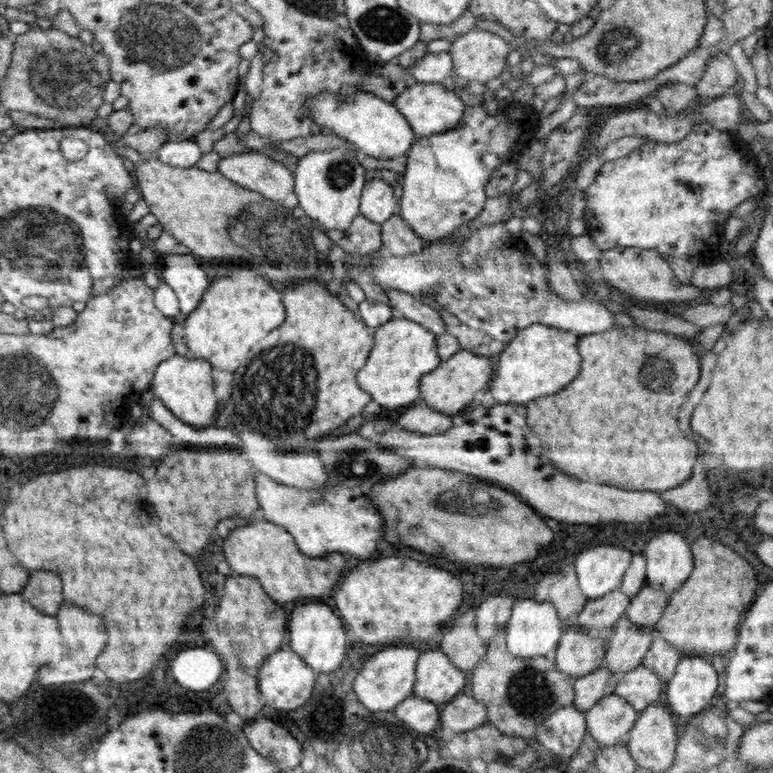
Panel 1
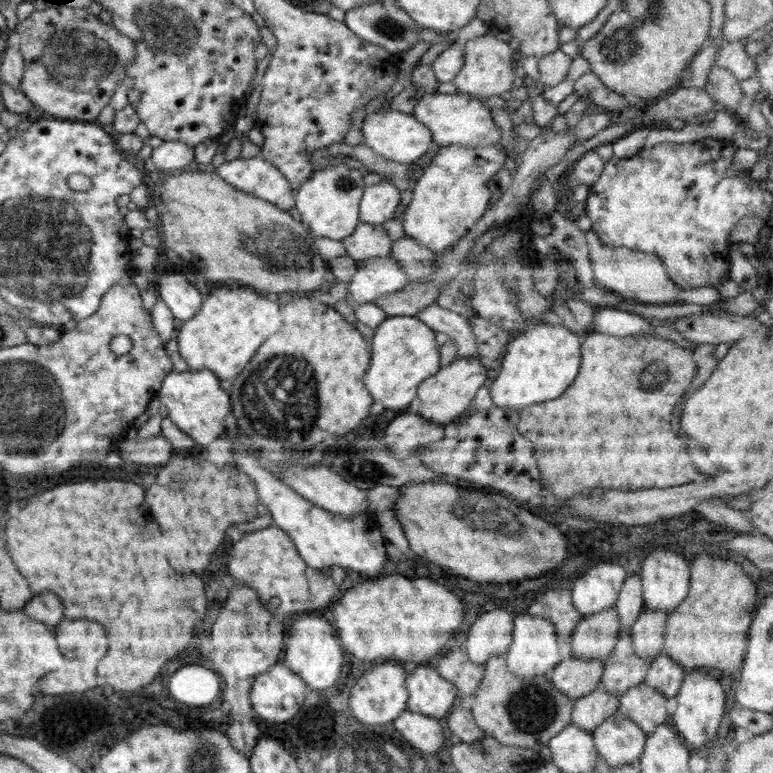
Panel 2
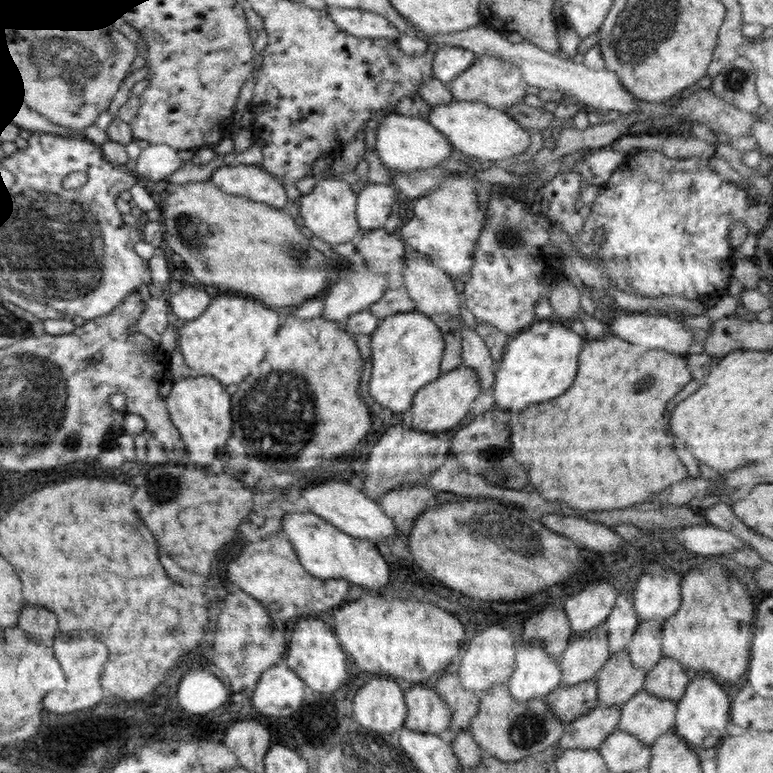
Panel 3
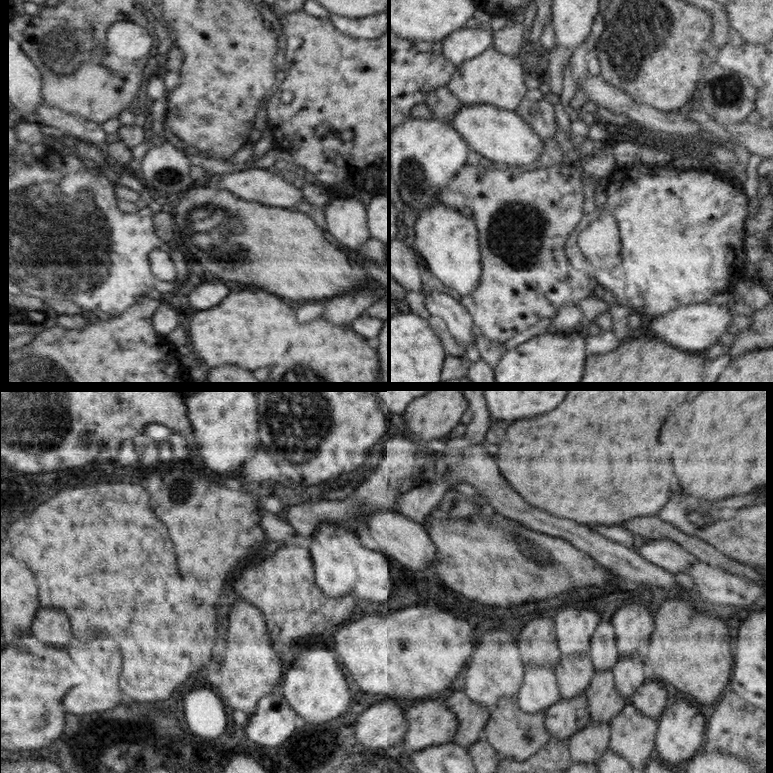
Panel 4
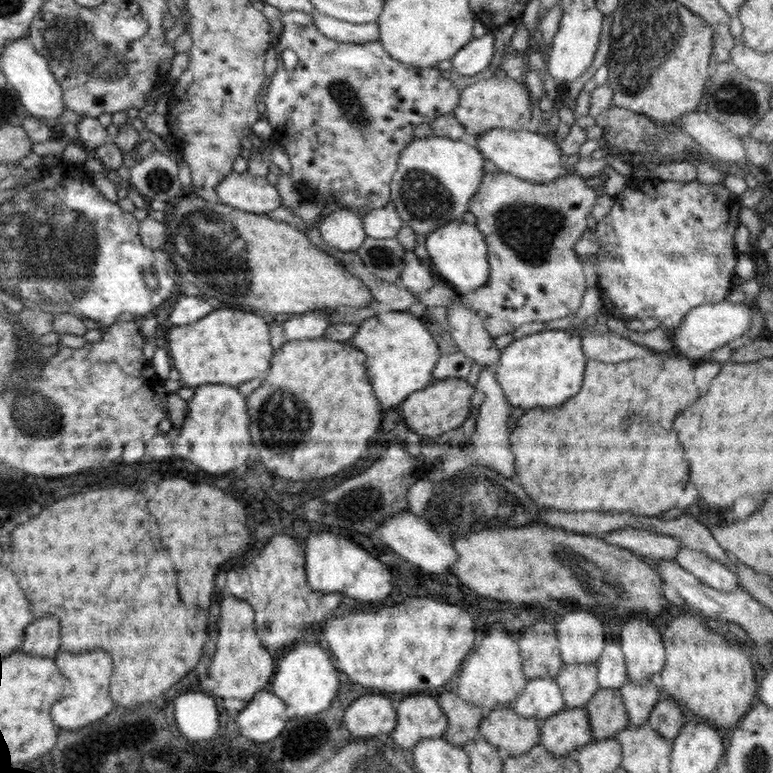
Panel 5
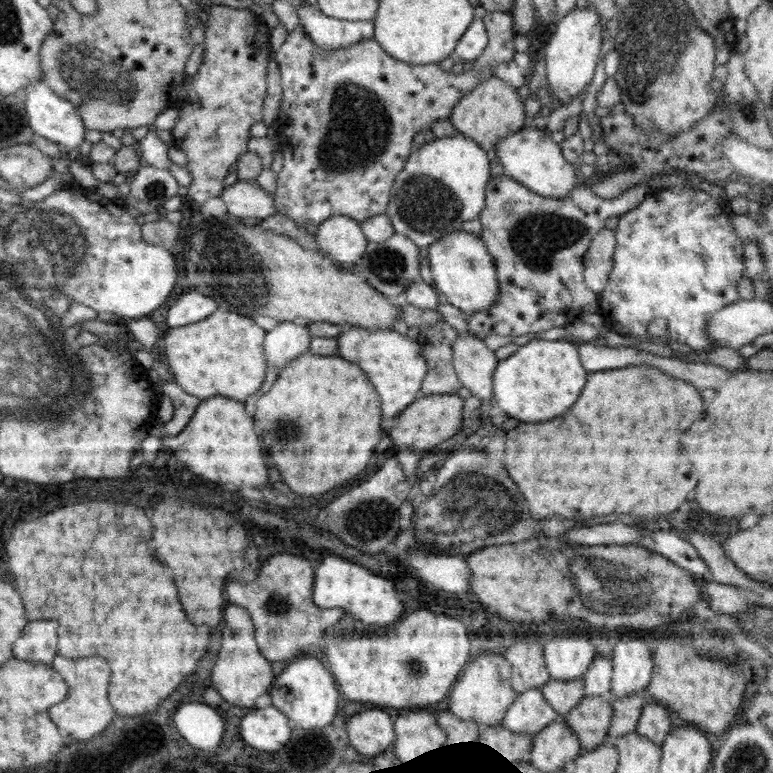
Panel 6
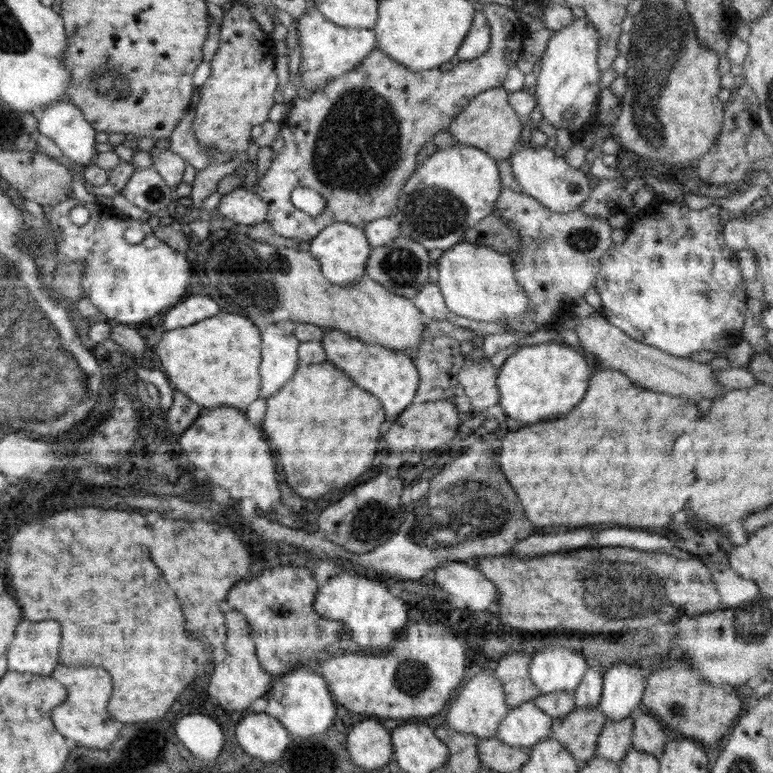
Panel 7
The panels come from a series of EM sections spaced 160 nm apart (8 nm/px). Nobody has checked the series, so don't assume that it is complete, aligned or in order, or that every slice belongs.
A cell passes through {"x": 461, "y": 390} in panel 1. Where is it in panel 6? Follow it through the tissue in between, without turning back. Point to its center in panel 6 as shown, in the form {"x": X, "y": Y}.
{"x": 430, "y": 420}

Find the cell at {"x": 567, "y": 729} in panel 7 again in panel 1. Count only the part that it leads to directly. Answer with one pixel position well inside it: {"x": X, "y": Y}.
{"x": 627, "y": 649}

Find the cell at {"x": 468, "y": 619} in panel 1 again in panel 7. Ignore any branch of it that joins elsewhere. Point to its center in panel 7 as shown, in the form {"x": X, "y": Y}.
{"x": 464, "y": 763}

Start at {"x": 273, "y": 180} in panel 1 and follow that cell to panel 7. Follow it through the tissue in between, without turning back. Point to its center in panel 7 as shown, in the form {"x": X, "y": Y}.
{"x": 244, "y": 207}

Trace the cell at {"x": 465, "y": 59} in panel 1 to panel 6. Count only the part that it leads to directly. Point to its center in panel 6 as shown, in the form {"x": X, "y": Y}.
{"x": 492, "y": 111}

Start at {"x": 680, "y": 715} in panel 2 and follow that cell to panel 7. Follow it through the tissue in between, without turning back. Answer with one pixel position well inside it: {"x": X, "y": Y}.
{"x": 684, "y": 769}

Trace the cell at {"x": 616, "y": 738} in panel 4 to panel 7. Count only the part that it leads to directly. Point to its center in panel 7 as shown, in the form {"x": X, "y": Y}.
{"x": 640, "y": 772}

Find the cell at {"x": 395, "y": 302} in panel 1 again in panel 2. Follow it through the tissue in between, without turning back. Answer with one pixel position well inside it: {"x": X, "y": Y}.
{"x": 453, "y": 325}

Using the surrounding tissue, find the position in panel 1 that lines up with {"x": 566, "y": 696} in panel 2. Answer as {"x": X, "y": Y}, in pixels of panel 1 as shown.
{"x": 563, "y": 689}

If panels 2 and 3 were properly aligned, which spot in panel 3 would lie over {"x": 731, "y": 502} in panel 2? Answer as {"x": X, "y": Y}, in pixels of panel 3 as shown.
{"x": 724, "y": 496}

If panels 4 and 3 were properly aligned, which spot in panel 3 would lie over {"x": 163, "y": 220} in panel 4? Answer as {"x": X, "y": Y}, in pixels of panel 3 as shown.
{"x": 155, "y": 225}

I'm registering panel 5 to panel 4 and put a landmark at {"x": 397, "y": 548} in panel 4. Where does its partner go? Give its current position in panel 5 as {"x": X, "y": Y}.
{"x": 397, "y": 536}

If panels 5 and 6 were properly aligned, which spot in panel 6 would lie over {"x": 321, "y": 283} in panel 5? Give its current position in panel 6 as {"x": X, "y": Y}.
{"x": 319, "y": 286}

